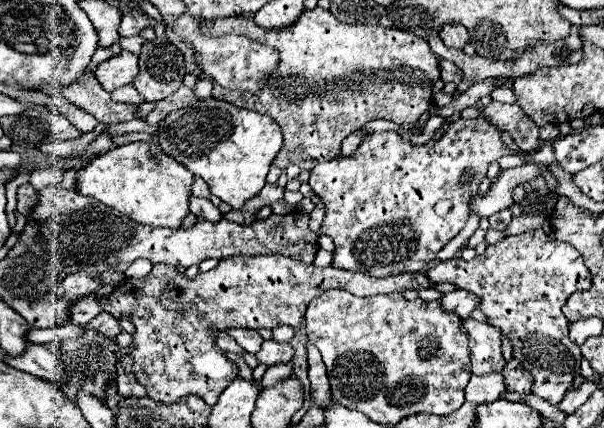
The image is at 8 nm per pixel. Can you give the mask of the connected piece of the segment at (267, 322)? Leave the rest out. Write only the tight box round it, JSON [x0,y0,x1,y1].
[102,255,432,405]

